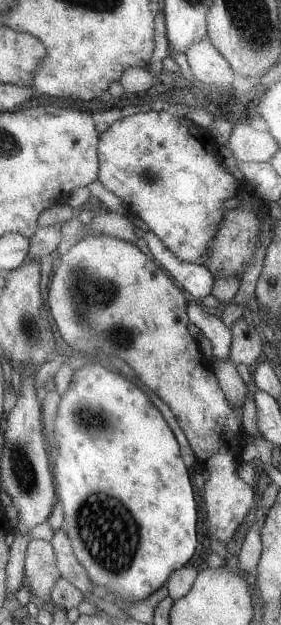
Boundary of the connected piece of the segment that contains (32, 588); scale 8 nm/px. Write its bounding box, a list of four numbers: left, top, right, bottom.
[23,539,61,608]

